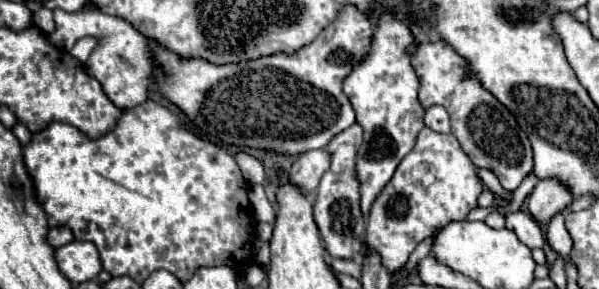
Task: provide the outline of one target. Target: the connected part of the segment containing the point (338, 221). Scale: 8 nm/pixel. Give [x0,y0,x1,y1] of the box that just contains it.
[314,124,366,258]

